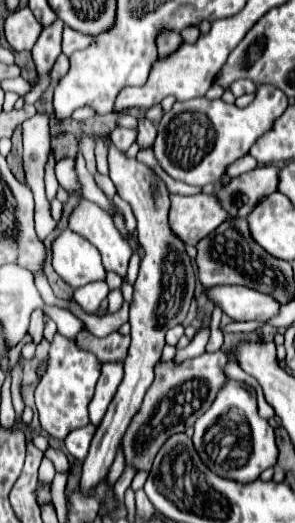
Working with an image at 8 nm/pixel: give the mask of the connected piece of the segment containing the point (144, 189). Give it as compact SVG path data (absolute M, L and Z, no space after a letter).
M114 143L108 145L108 165L110 165L110 179L116 185L118 195L130 203L136 219L136 239L144 247L144 257L140 263L140 273L134 283L134 295L130 305L130 325L132 325L132 345L128 349L128 357L124 361L124 379L118 387L118 393L114 401L110 403L100 427L96 429L96 435L90 445L90 453L84 459L82 469L82 493L86 497L94 497L94 487L100 485L110 471L110 465L114 463L114 457L118 453L122 435L130 423L130 419L140 409L140 403L144 399L146 389L152 383L154 377L154 365L160 359L166 331L174 325L180 325L190 309L190 303L194 299L194 285L196 285L196 267L194 261L186 255L184 241L172 233L168 225L168 209L170 209L170 193L160 181L160 177L148 169L146 165L140 165L140 161L130 159L124 151L120 151Z

